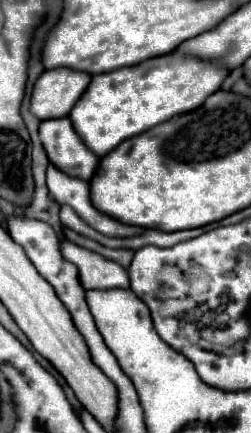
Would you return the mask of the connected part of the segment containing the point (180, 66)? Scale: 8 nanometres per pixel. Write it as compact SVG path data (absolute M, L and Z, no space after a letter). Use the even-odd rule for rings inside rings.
M176 52L150 58L130 68L118 68L100 76L92 76L92 82L70 110L68 118L78 136L96 156L106 156L120 142L170 120L172 116L192 112L214 94L228 70L216 68L210 62L202 62L190 56L176 56Z

